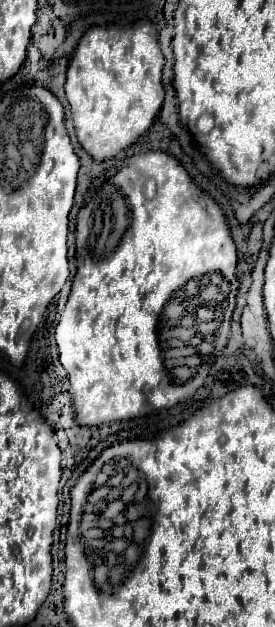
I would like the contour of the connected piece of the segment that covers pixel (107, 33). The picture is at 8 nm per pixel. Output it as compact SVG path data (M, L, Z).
M150 21L133 26L94 26L83 35L69 63L65 93L71 103L73 125L81 147L95 161L115 157L147 133L165 99L157 26Z

